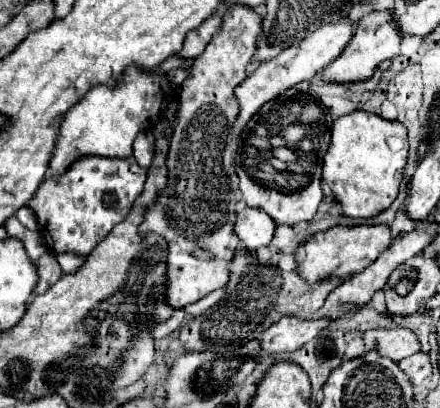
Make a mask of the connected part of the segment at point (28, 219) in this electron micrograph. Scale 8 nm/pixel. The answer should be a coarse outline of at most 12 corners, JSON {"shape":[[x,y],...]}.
{"shape":[[29,207],[17,211],[17,219],[27,229],[37,229],[37,217]]}

